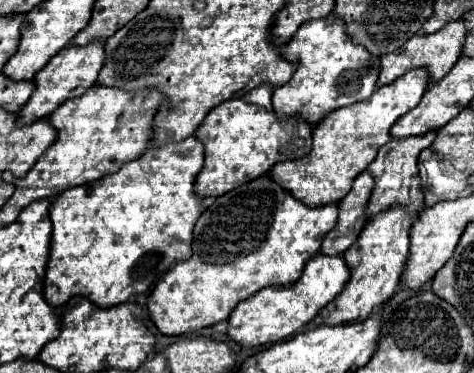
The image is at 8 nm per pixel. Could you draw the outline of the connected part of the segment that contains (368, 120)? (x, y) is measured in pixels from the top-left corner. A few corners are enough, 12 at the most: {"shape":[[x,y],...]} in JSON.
{"shape":[[425,69],[335,109],[309,155],[269,177],[307,207],[339,203],[417,107]]}

